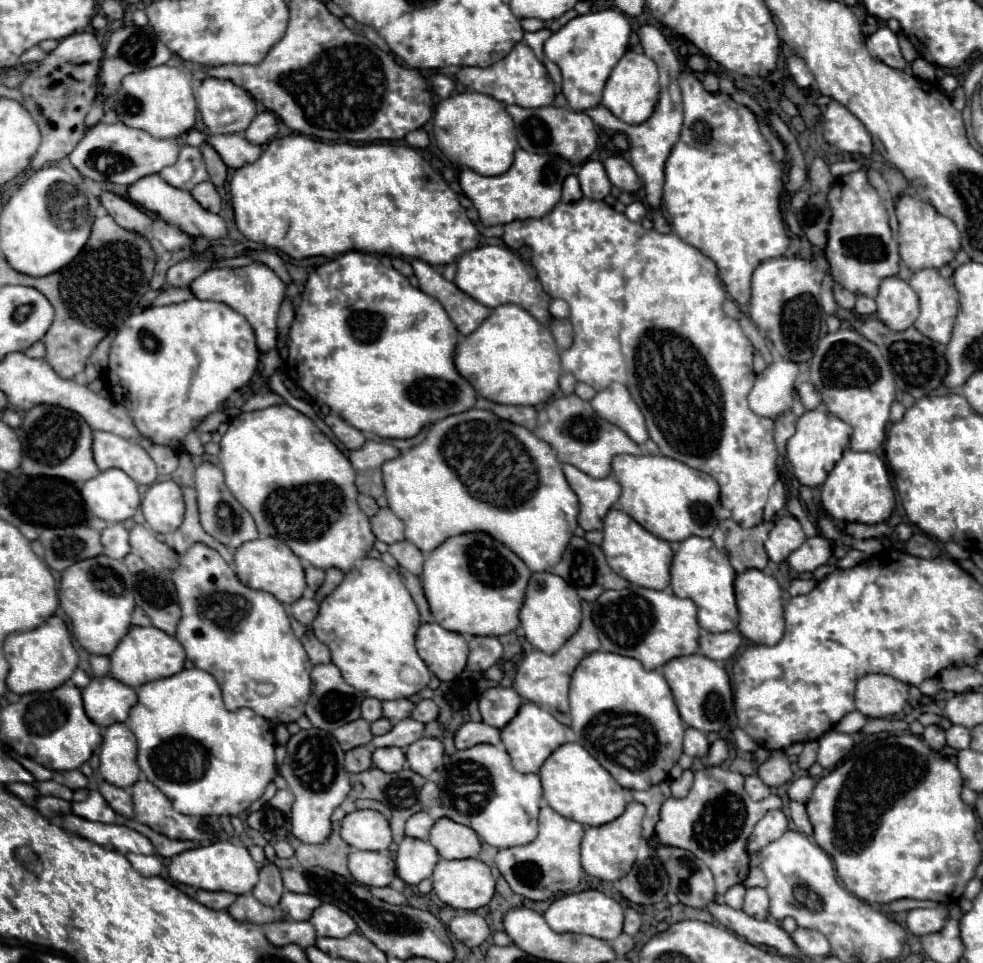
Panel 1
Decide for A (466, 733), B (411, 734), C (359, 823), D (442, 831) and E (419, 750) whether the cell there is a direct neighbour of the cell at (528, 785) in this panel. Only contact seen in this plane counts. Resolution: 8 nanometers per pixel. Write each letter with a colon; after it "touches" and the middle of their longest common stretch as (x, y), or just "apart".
A: touches (473, 745)
B: apart
C: apart
D: touches (463, 824)
E: touches (443, 763)

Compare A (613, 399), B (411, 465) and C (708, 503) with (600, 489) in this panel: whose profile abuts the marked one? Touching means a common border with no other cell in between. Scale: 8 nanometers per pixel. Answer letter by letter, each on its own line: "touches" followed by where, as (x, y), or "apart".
A: apart
B: touches (573, 492)
C: touches (620, 487)

